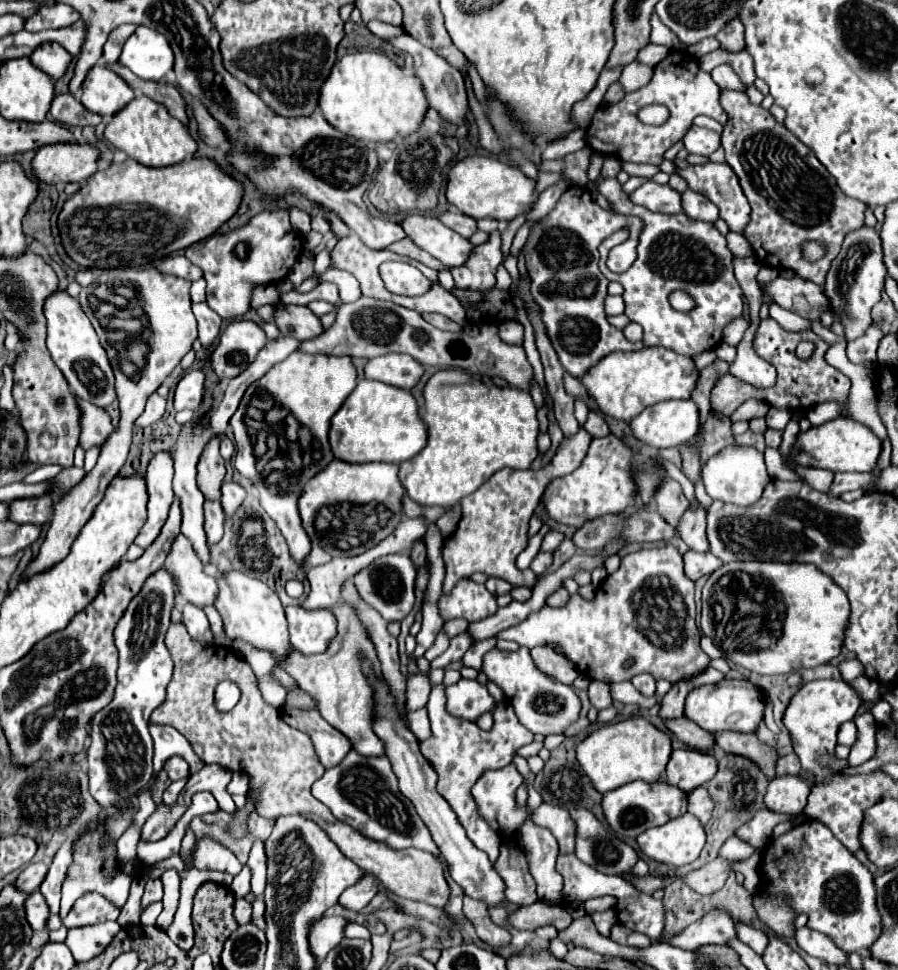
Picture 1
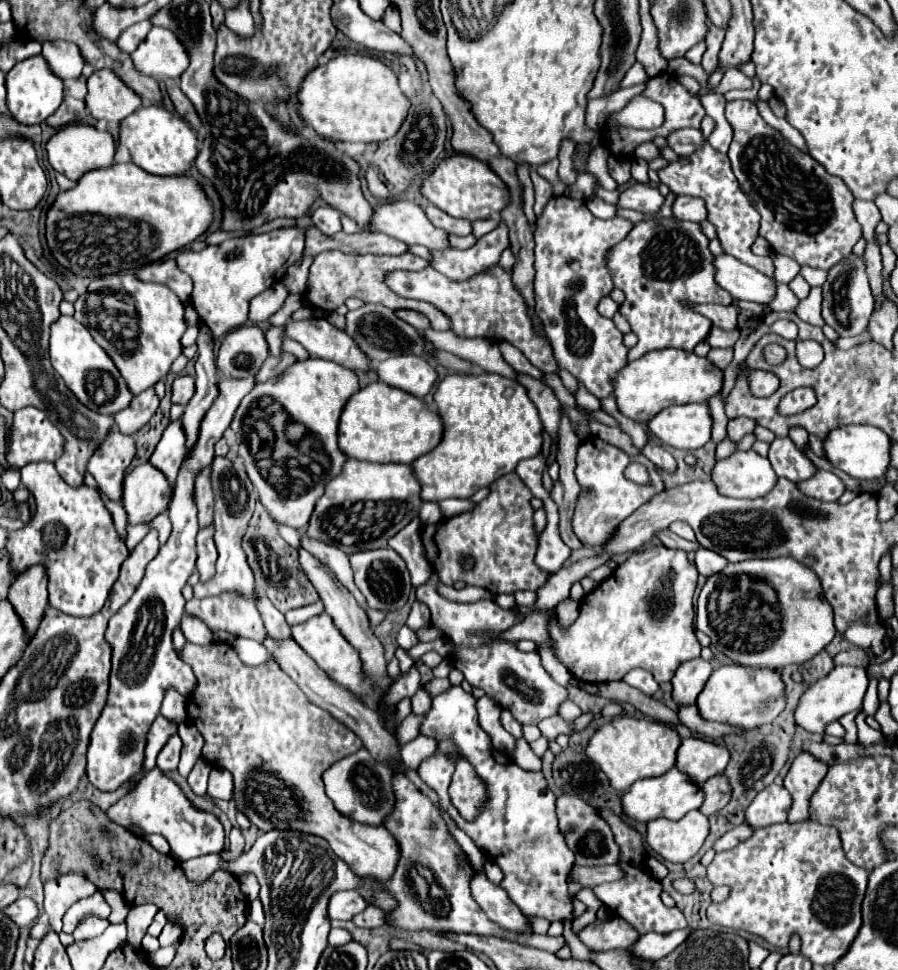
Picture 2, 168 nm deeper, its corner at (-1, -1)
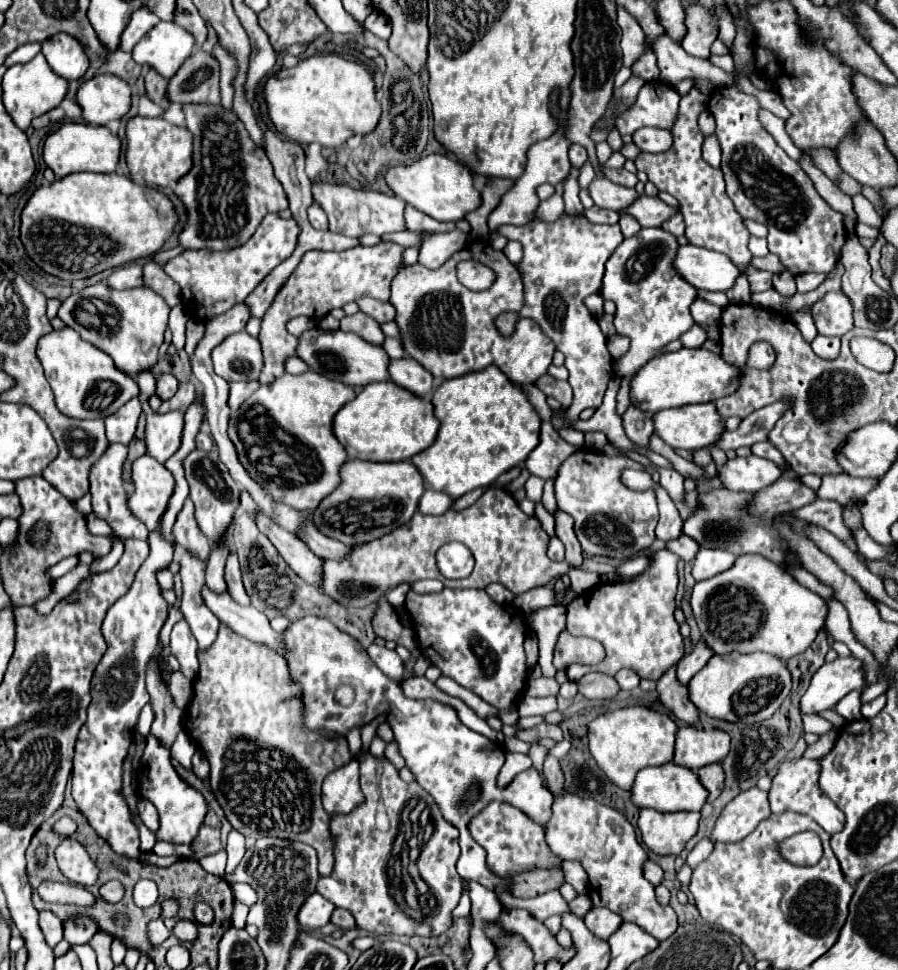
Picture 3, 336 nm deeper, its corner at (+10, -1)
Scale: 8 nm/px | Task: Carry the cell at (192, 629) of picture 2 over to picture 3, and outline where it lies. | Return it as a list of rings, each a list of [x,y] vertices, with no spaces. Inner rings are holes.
[[[178,620],[172,628],[170,650],[176,656],[176,660],[180,662],[180,672],[188,680],[194,680],[194,676],[198,672],[198,644],[184,620]]]

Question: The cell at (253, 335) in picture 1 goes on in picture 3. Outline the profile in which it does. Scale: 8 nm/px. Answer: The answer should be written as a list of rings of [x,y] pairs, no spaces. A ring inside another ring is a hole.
[[[248,332],[228,336],[228,340],[214,348],[212,360],[216,374],[228,382],[258,380],[264,366],[260,342]]]

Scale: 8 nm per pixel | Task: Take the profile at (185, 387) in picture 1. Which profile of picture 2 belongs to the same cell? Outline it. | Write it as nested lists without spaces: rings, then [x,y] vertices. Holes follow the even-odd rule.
[[[189,374],[177,376],[177,380],[173,382],[173,396],[171,396],[171,402],[173,402],[173,404],[187,406],[193,394],[195,394],[195,378],[189,376]]]

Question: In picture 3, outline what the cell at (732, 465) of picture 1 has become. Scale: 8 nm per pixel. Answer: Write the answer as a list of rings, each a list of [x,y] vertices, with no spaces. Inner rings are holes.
[[[748,456],[748,458],[734,458],[728,460],[718,472],[722,484],[734,492],[758,492],[770,484],[774,484],[782,470],[778,464],[766,458]]]

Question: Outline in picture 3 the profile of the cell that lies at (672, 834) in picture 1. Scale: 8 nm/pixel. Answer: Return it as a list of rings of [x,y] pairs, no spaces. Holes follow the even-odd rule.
[[[642,808],[638,828],[644,844],[660,854],[680,854],[684,844],[698,832],[700,812],[670,812],[660,814],[652,808]]]

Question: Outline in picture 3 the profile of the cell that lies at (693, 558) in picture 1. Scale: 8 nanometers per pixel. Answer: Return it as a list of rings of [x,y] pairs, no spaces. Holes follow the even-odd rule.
[[[702,548],[692,564],[692,576],[696,582],[700,580],[708,580],[724,570],[728,570],[732,564],[736,562],[736,558],[732,556],[732,552],[724,552],[724,550],[708,550]]]

